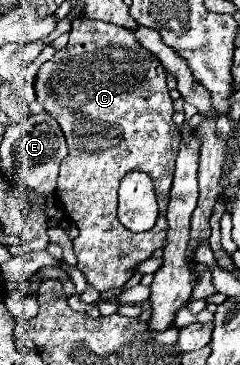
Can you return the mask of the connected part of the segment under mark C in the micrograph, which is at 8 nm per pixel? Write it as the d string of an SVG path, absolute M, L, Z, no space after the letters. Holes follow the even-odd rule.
M77 17L71 27L69 45L57 51L55 59L47 61L39 69L35 91L37 101L61 125L69 147L69 155L61 163L55 197L63 205L61 209L65 211L65 215L79 227L79 237L73 241L73 251L79 259L77 267L95 291L103 293L107 289L119 289L131 279L135 267L147 261L153 251L165 247L167 241L165 213L169 205L169 189L175 169L173 163L177 157L177 147L181 143L181 131L173 121L175 109L165 85L165 69L151 51L143 49L141 43L135 43L131 31L101 23L97 19ZM129 171L145 171L155 185L159 217L155 227L145 233L131 233L121 227L117 219L117 189L121 179Z

